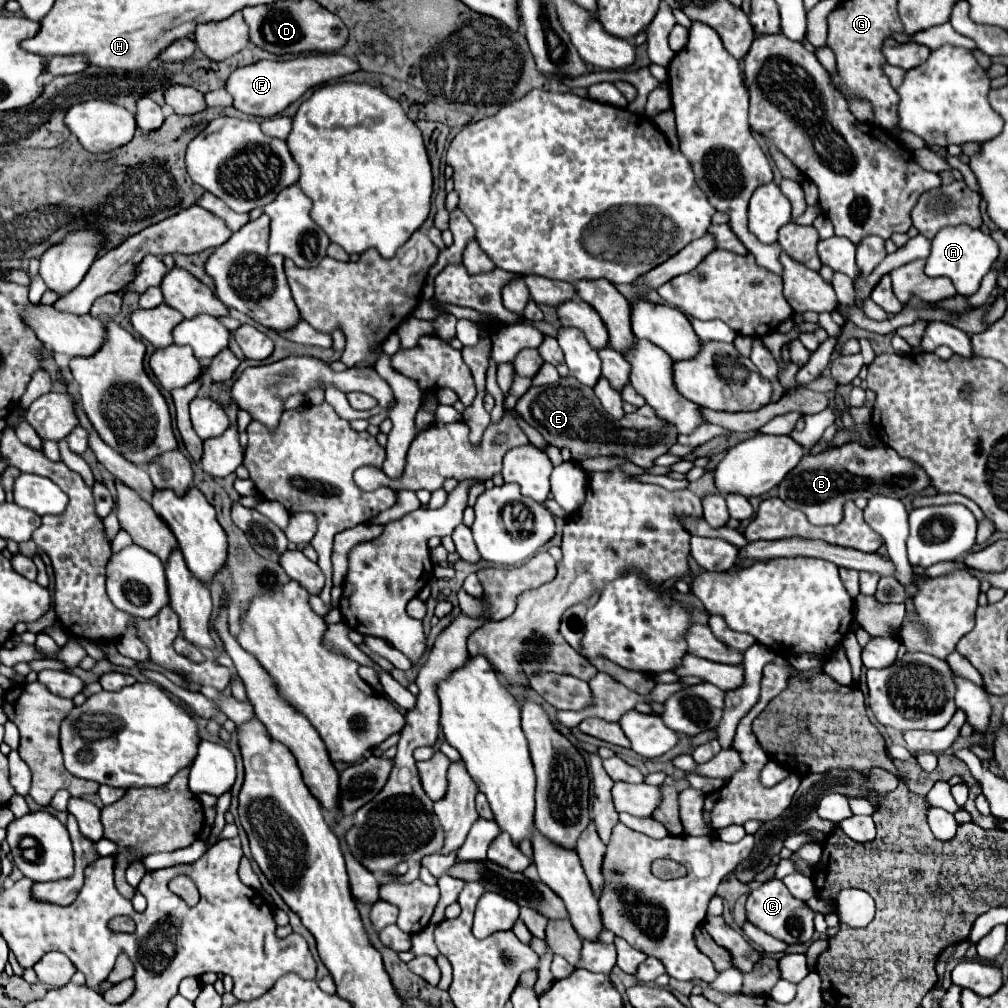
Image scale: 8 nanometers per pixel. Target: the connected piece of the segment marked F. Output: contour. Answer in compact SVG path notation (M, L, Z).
M338 52L332 54L310 54L310 56L298 56L292 60L260 60L256 64L250 64L246 68L238 68L232 72L226 90L234 96L234 108L250 114L250 116L262 116L270 118L280 114L286 106L296 102L306 90L320 86L328 80L342 78L346 74L358 72L360 64L348 56L342 56Z

